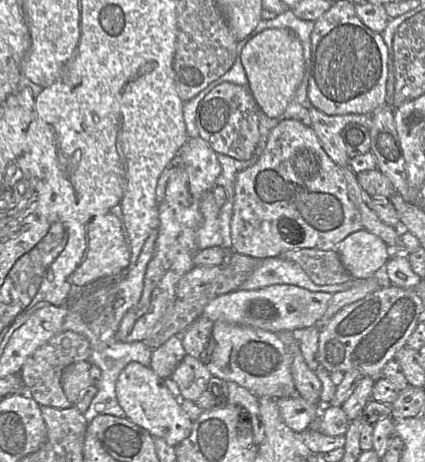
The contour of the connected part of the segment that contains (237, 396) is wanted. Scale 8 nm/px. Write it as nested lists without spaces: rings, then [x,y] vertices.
[[[227,381],[226,399],[228,403],[240,406],[247,412],[254,442],[260,446],[265,439],[265,428],[260,414],[259,398],[239,384]]]

